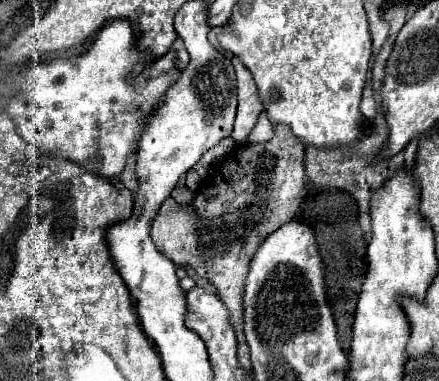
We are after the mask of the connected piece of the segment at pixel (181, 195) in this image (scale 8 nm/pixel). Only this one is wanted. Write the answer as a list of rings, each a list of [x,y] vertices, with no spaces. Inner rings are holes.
[[[178,186],[178,188],[174,188],[174,192],[172,192],[172,198],[174,198],[176,204],[180,204],[180,206],[192,204],[192,202],[194,202],[194,196],[196,196],[196,192],[188,190],[186,186]]]

